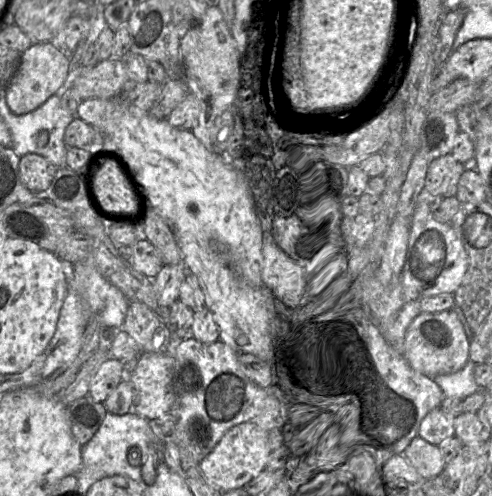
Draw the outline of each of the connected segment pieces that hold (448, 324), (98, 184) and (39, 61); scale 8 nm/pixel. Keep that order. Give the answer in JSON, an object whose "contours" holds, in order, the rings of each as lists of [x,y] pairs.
{"contours":[[[[454,310],[436,314],[421,312],[406,333],[404,357],[415,371],[434,379],[466,368],[470,361],[470,344]]],[[[107,160],[102,164],[94,177],[94,191],[105,209],[140,215],[141,207],[135,189],[117,162]]],[[[34,42],[22,52],[18,68],[4,89],[7,105],[14,114],[26,114],[44,104],[64,85],[70,72],[70,56],[51,42]]]]}

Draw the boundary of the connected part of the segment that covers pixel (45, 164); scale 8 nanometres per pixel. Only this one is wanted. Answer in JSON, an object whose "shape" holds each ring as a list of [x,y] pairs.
{"shape":[[[29,153],[20,157],[19,176],[22,183],[32,191],[49,187],[57,167],[41,155]]]}

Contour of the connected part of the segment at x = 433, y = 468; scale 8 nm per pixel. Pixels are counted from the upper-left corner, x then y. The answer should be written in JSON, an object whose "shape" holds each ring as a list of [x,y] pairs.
{"shape":[[[420,436],[417,437],[413,444],[410,464],[425,480],[441,475],[446,466],[440,448]]]}

